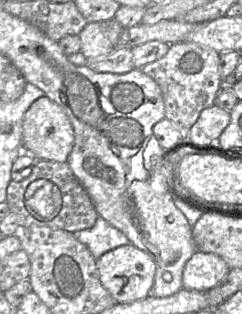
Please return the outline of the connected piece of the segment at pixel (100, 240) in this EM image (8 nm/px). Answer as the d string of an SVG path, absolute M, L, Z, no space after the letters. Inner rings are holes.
M98 215L93 227L73 232L74 237L84 244L95 259L119 246L130 243L120 230Z

